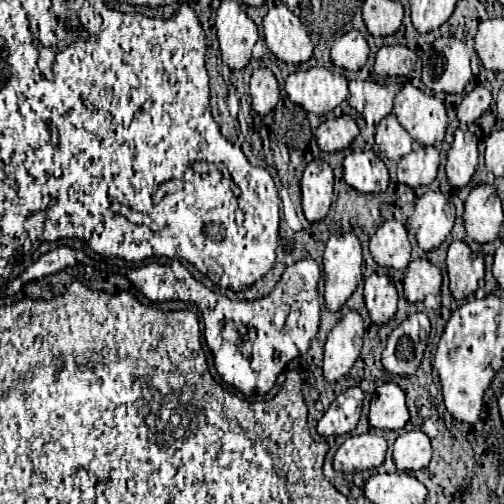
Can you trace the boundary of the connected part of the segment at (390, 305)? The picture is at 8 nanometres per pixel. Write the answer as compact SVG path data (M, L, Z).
M373 273L365 279L365 305L375 325L385 325L397 311L397 289L389 275Z

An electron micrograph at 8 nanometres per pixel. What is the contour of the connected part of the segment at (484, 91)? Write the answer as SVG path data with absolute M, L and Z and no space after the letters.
M477 87L471 93L467 93L457 107L457 119L461 125L475 123L489 107L491 103L491 91L487 87Z

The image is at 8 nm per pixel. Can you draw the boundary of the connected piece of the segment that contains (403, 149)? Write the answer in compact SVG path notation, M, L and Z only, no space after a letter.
M391 113L387 115L379 125L375 133L375 141L379 145L379 151L387 155L391 161L399 161L401 157L411 153L413 139L409 133L397 123L397 117Z

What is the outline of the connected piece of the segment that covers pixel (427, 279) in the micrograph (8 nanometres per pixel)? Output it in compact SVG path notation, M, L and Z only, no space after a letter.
M413 259L407 267L403 287L405 287L405 299L409 303L419 303L427 295L439 295L441 271L427 259Z

